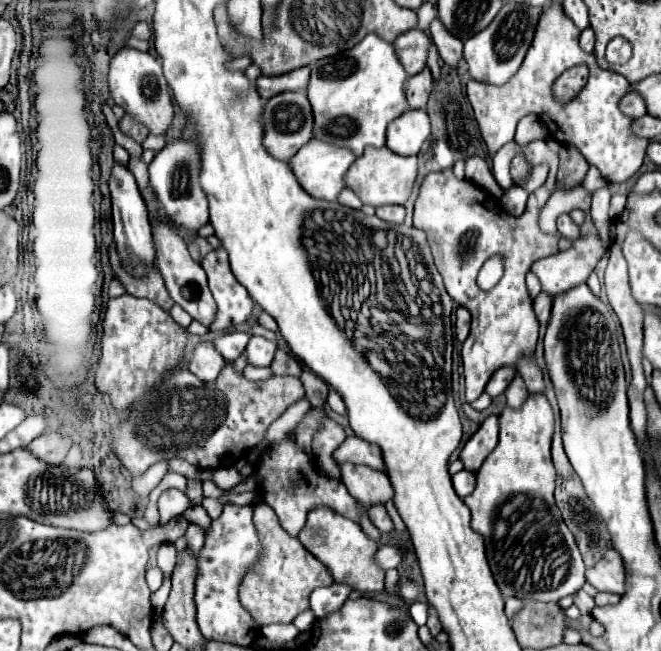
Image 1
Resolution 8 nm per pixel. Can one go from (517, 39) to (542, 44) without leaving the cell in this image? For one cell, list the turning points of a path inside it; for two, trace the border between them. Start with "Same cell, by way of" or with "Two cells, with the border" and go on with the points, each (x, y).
Two cells, with the border (469, 78), (493, 85), (506, 83), (523, 64), (527, 51), (530, 49), (531, 43), (535, 38), (535, 31), (544, 8)

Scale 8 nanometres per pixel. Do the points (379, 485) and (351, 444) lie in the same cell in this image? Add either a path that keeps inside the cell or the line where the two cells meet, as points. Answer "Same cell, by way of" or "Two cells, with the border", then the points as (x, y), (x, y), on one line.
Two cells, with the border (339, 464), (343, 464), (346, 462), (351, 462), (352, 464), (365, 464), (369, 467), (372, 467), (373, 469), (386, 472)

